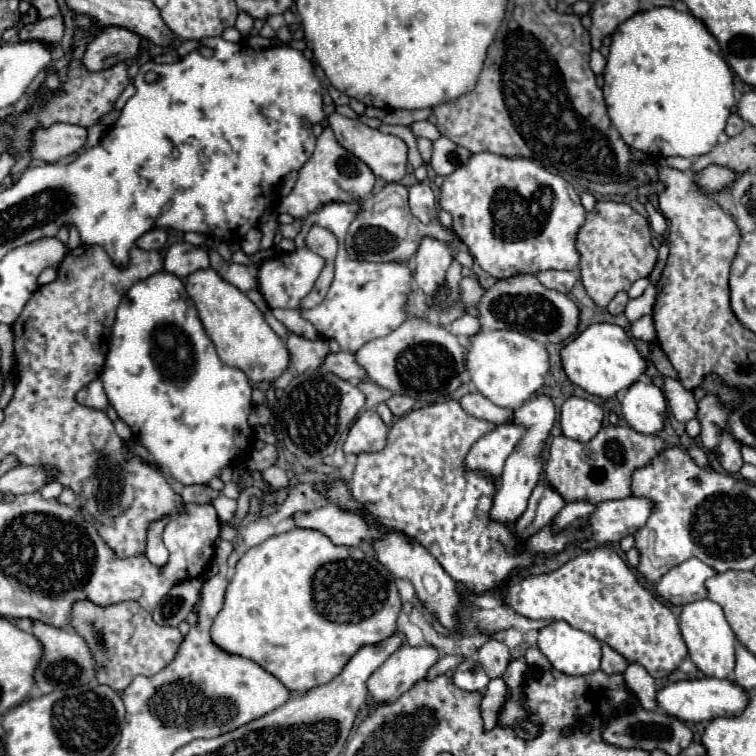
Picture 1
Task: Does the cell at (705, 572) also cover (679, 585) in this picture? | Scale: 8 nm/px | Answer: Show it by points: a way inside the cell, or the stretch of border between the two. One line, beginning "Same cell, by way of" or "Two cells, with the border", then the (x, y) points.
Same cell, by way of (684, 587)

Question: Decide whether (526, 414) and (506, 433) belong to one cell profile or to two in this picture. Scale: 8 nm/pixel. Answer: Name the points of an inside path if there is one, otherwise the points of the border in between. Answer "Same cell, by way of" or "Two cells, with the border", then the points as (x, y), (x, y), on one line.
Two cells, with the border (498, 482), (504, 469), (505, 461), (525, 434), (524, 428), (514, 424), (513, 421)

